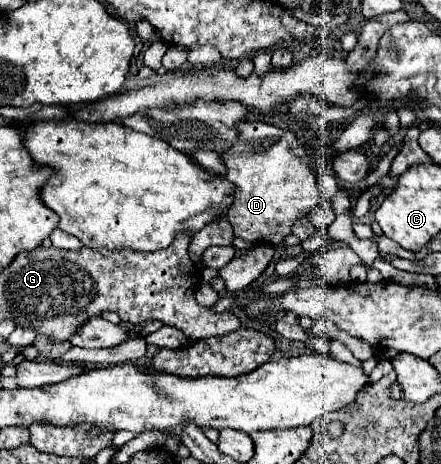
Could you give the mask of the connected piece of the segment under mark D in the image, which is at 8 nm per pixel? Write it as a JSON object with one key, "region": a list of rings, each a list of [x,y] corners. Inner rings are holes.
{"region":[[[238,122],[236,132],[236,142],[220,154],[226,166],[224,178],[234,184],[234,202],[228,208],[234,236],[250,244],[280,244],[294,222],[308,216],[318,204],[316,172],[310,168],[314,160],[292,132],[272,124]]]}

